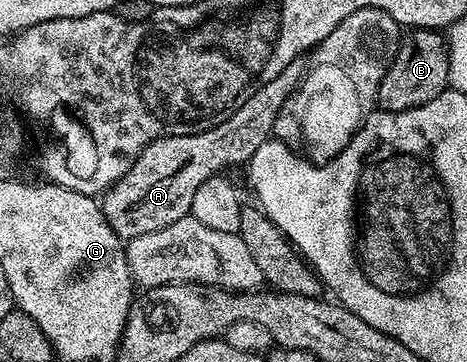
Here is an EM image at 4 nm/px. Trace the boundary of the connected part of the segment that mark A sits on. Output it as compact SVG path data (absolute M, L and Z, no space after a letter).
M296 57L270 83L262 83L250 99L222 123L194 135L170 135L151 141L140 152L126 175L102 195L101 209L110 227L127 241L152 231L158 231L191 214L191 205L200 185L208 178L221 174L226 166L247 164L247 161L272 136L282 107L304 79L306 61Z

